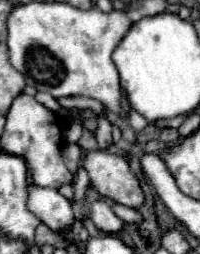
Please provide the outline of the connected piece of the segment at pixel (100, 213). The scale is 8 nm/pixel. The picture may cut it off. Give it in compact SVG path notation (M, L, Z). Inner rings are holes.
M97 199L91 203L89 207L89 219L93 221L93 225L99 229L99 231L105 231L105 233L119 233L123 229L123 221L111 211L109 203L103 201L103 199Z

